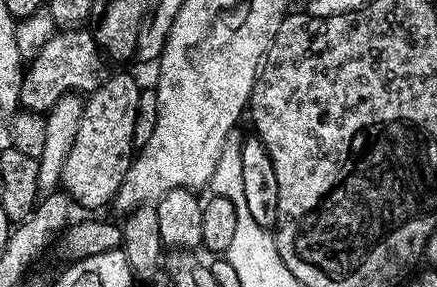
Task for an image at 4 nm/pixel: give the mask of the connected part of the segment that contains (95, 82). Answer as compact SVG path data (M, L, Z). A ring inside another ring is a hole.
M78 27L56 31L53 39L49 39L49 43L45 43L45 47L41 47L38 55L24 68L19 103L26 112L45 115L66 93L89 95L104 80L105 58L94 36L85 30Z

